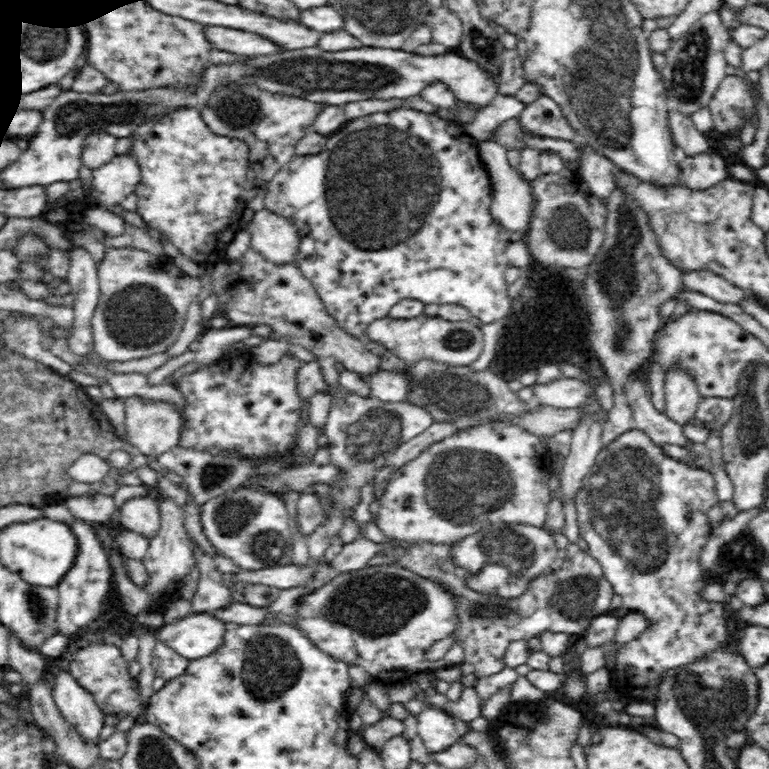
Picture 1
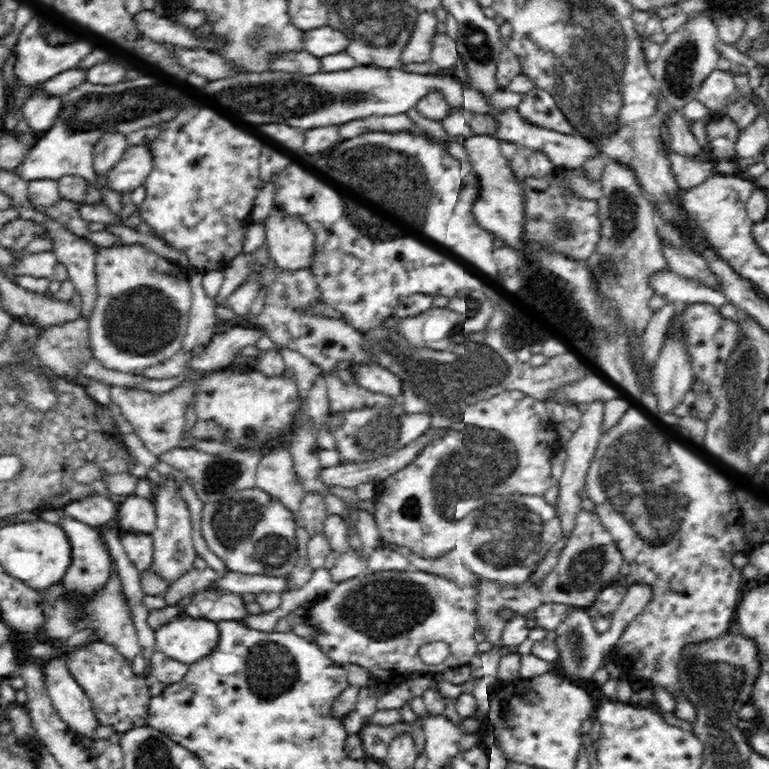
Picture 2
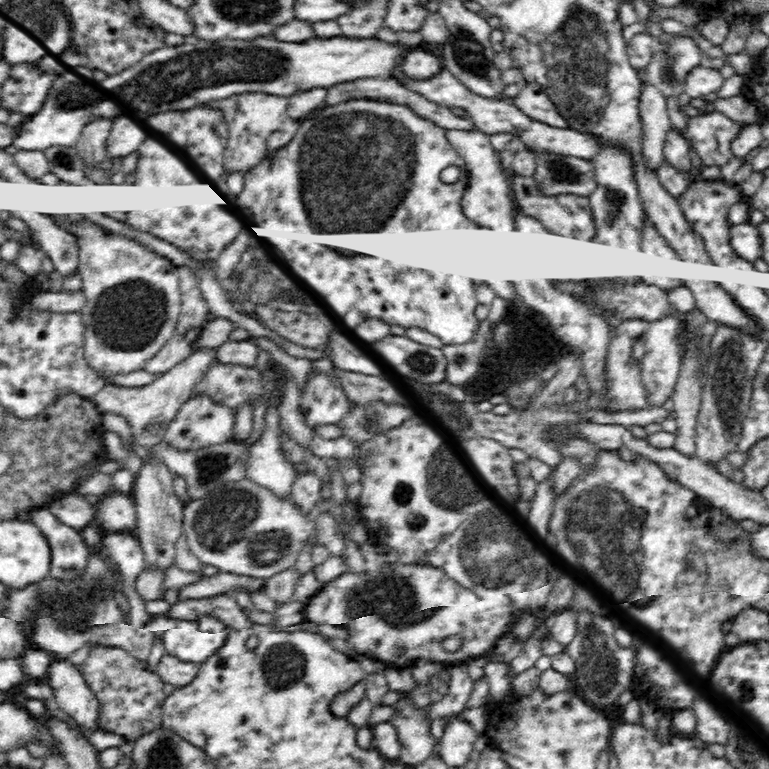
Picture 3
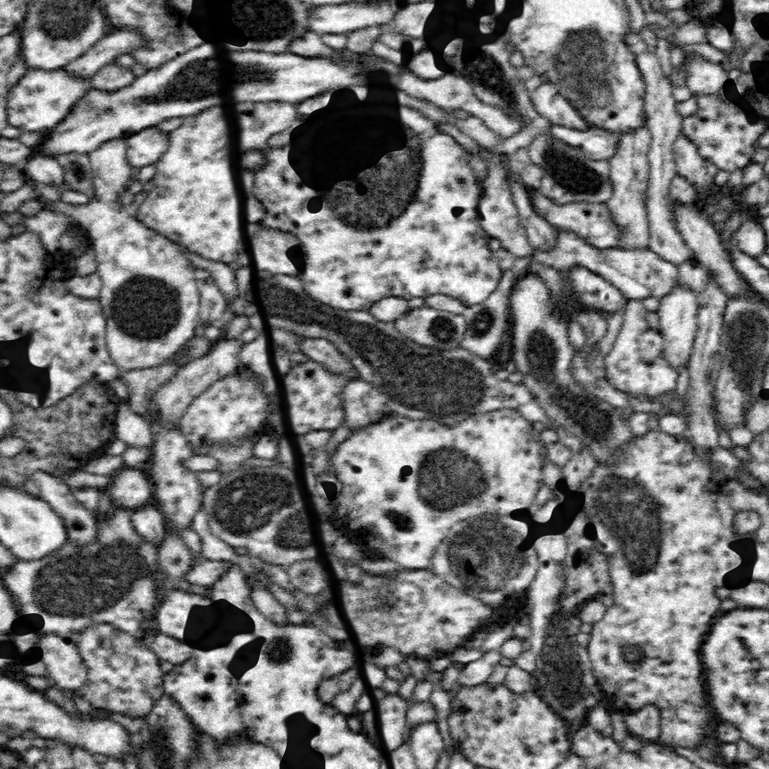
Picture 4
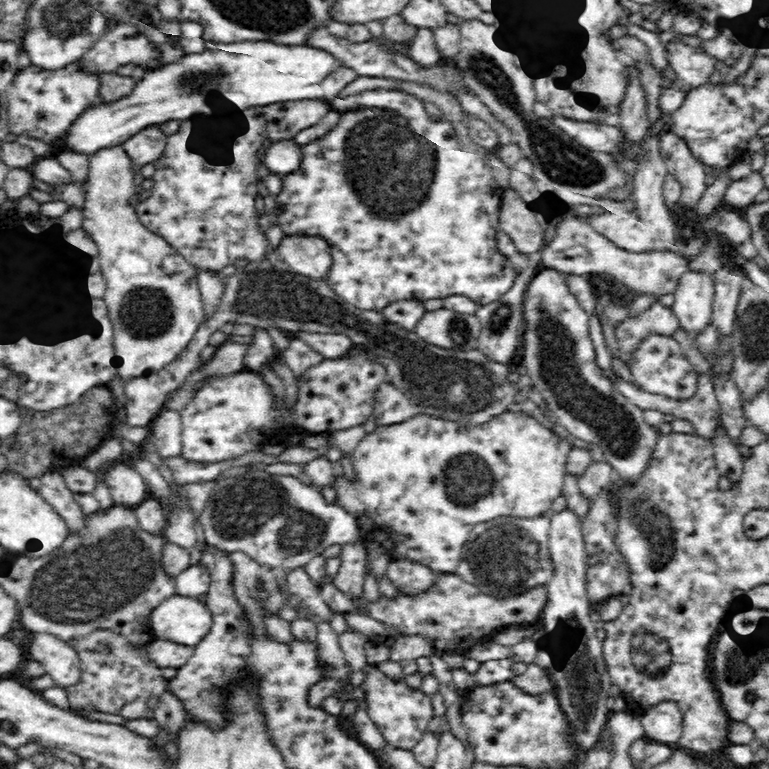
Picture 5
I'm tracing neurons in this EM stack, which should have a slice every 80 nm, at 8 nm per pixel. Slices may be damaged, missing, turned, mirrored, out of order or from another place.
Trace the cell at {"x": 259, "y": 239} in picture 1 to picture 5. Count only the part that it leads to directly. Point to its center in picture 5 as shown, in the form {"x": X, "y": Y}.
{"x": 310, "y": 256}

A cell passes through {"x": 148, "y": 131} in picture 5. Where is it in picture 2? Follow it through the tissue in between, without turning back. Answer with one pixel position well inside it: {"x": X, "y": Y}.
{"x": 133, "y": 171}

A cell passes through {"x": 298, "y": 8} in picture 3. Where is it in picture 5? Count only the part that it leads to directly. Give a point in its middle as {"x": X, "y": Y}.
{"x": 373, "y": 6}

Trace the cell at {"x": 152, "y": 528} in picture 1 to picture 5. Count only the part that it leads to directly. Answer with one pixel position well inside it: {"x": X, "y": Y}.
{"x": 127, "y": 488}

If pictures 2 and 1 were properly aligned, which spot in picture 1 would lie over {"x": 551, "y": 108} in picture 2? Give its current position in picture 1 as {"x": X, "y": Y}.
{"x": 558, "y": 111}

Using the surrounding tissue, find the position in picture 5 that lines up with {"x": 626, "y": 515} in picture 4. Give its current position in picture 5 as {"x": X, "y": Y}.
{"x": 643, "y": 519}

